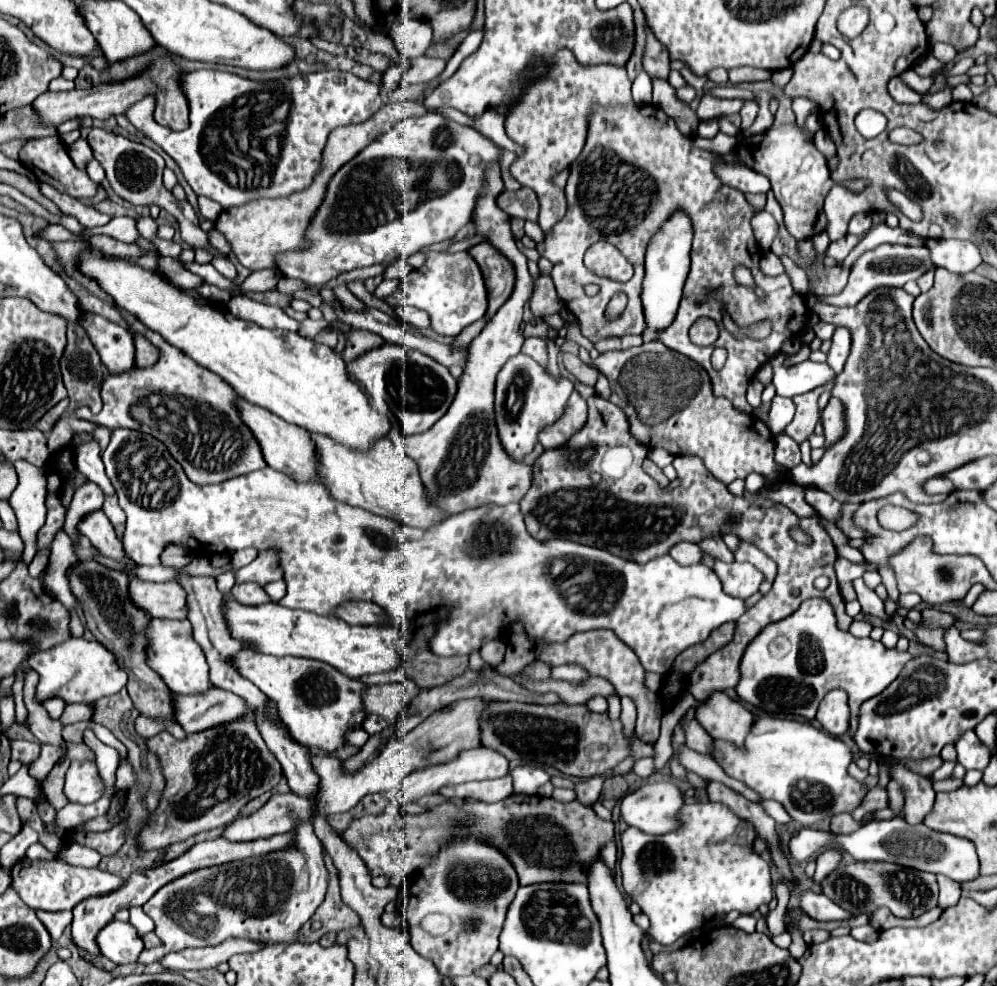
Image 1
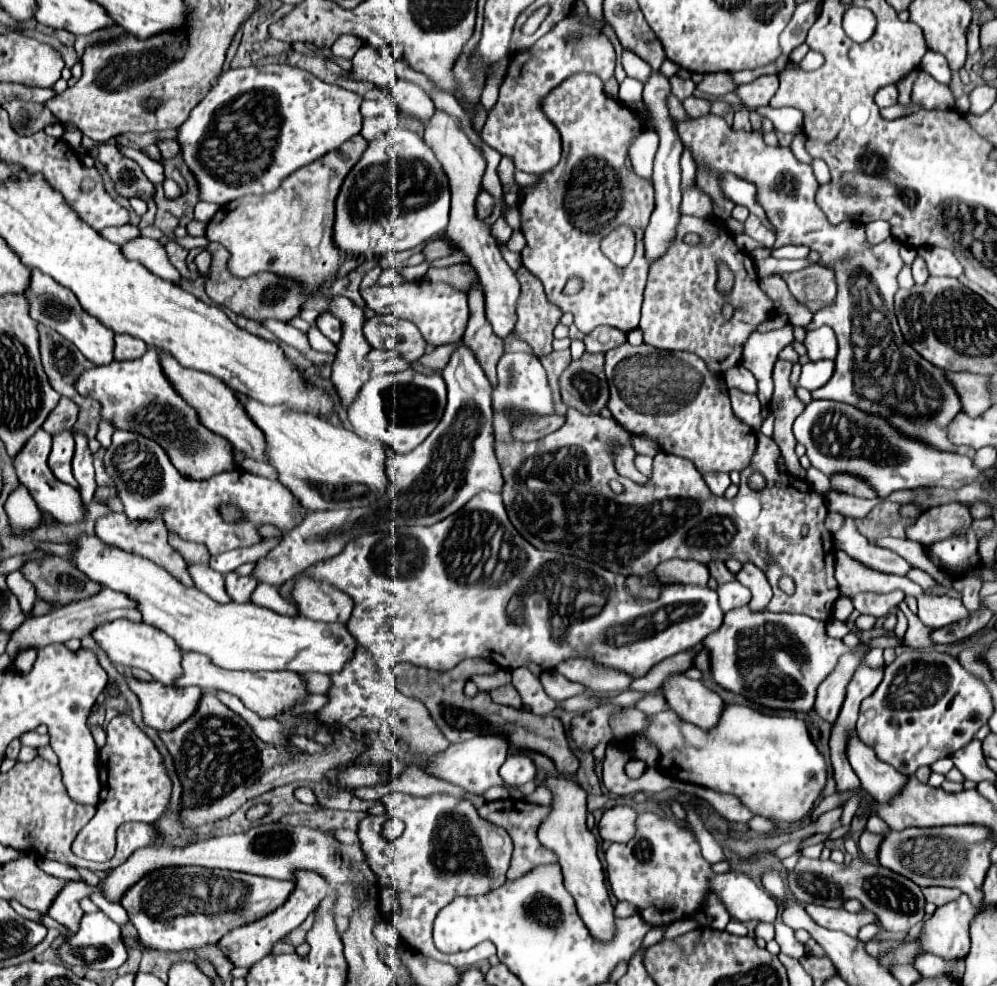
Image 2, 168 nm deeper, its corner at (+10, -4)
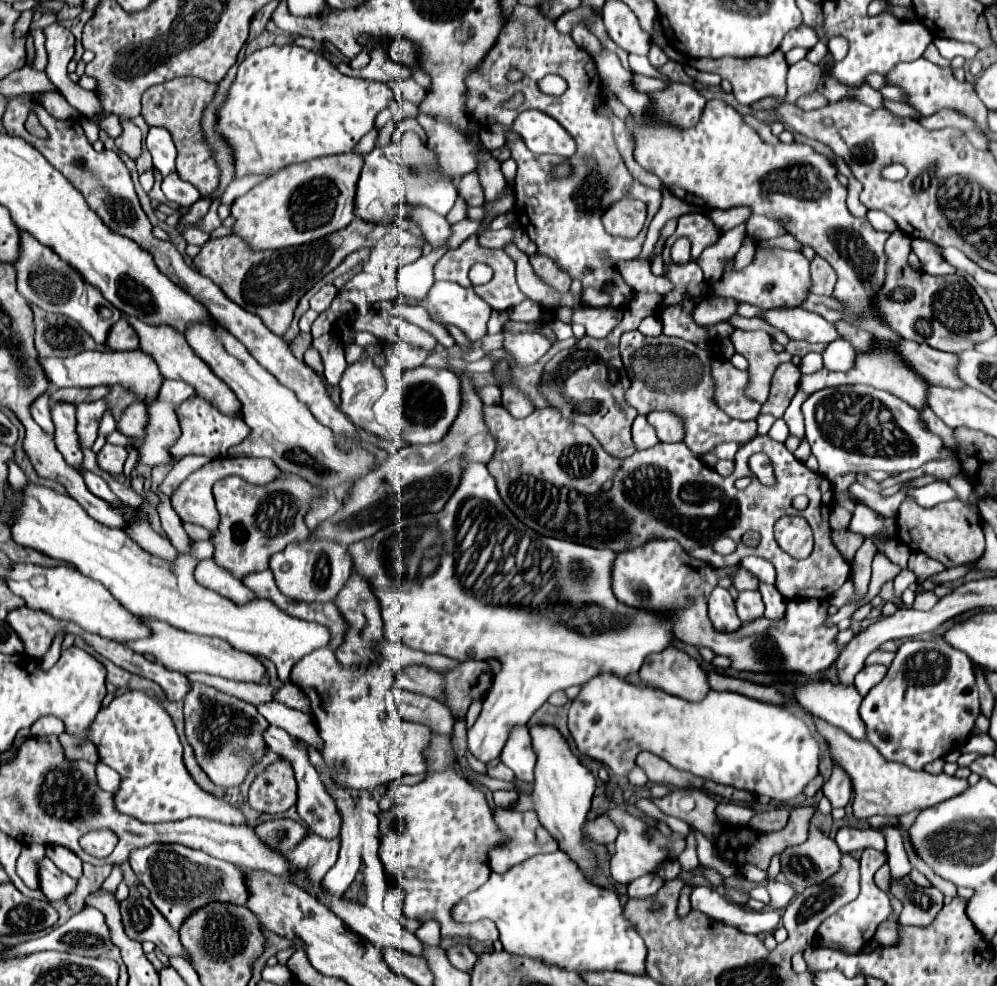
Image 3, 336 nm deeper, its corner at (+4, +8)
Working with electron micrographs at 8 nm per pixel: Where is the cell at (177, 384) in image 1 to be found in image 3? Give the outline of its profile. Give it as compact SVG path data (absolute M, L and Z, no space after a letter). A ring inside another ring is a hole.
M89 350L75 354L71 358L41 358L41 366L45 370L45 376L49 382L57 388L77 386L77 388L93 388L93 386L123 386L129 392L135 392L145 404L159 400L159 390L163 386L163 376L159 372L159 366L147 352L141 350L129 350L129 352L117 352L117 350Z

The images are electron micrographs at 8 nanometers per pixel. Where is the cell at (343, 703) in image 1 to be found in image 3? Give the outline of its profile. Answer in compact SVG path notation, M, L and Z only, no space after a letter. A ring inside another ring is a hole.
M145 618L151 624L151 636L145 640L137 640L127 644L131 650L139 652L139 654L153 654L157 658L157 662L161 662L165 668L175 670L175 672L207 672L213 676L221 676L221 678L229 678L229 680L241 680L241 682L261 682L267 676L267 668L265 664L247 652L235 650L231 648L231 644L227 644L221 638L209 638L209 636L197 636L197 634L189 634L183 630L177 630L169 624L163 624L159 620L151 620Z

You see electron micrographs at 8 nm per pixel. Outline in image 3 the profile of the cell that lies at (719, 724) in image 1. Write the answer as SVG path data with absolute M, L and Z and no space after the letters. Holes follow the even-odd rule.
M675 646L651 654L651 658L639 670L645 686L661 688L669 694L675 694L683 700L699 702L711 690L707 672L683 650Z

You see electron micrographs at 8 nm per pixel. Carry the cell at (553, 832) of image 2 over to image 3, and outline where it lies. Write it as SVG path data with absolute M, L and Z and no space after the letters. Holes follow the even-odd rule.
M531 726L529 732L537 754L535 784L533 792L525 797L520 795L512 808L519 811L535 810L543 828L547 828L547 832L551 832L551 836L557 840L559 850L563 850L579 866L587 880L593 880L597 876L597 854L585 842L583 826L587 822L595 792L595 776L577 760L577 756L573 756L559 730L553 726Z

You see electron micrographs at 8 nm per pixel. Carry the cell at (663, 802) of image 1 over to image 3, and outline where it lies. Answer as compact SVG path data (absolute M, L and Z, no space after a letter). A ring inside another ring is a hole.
M603 814L603 816L597 816L595 820L589 820L585 824L585 834L587 834L587 842L611 844L617 838L619 828L615 826L613 820L609 820L607 814Z

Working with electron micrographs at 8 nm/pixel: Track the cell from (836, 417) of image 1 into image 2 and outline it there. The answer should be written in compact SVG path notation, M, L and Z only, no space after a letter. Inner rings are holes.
M813 400L797 416L793 434L799 444L805 446L813 468L825 476L851 474L869 484L877 496L887 496L895 490L909 488L959 488L969 482L977 482L981 472L973 466L971 458L957 452L941 452L923 440L909 438L893 428L885 416L863 412L845 402Z

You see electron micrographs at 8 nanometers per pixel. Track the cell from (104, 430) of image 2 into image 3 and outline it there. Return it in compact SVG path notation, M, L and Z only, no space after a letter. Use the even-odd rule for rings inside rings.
M143 402L133 404L131 408L123 410L121 420L117 422L117 430L121 434L127 434L127 436L141 434L141 428L143 428L143 422L145 422L143 418L145 418L145 404Z

